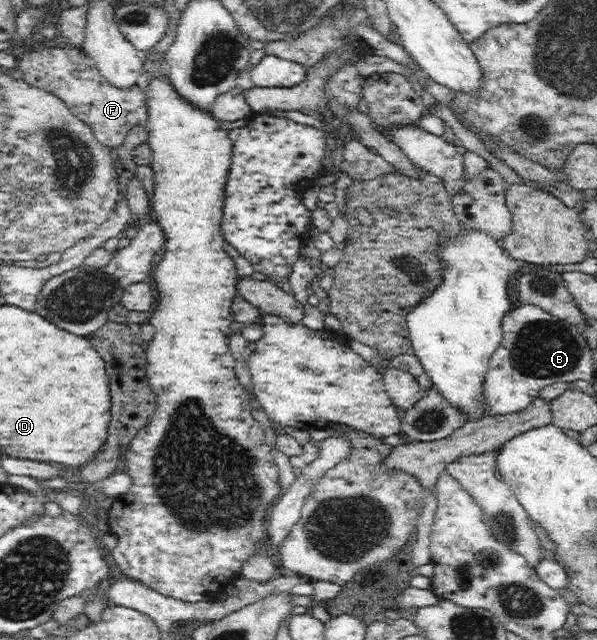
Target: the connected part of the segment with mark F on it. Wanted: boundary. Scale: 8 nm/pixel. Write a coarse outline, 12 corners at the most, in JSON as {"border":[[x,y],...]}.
{"border":[[81,46],[16,69],[62,99],[109,148],[146,124],[144,87],[120,88]]}

